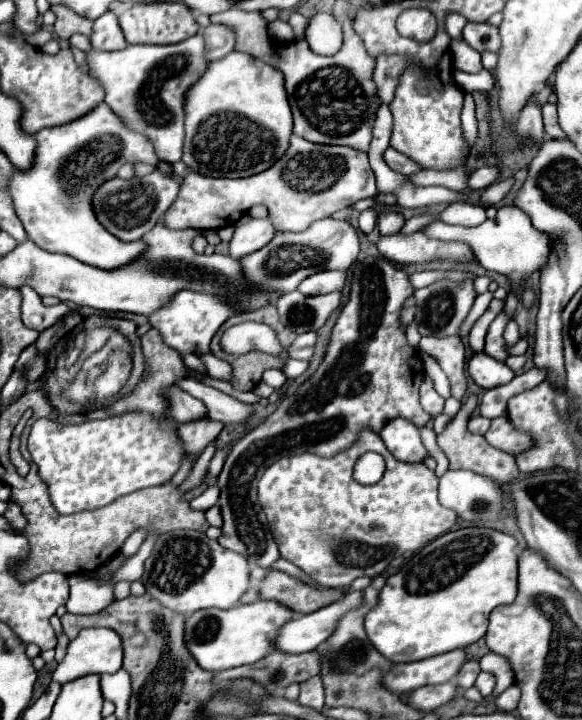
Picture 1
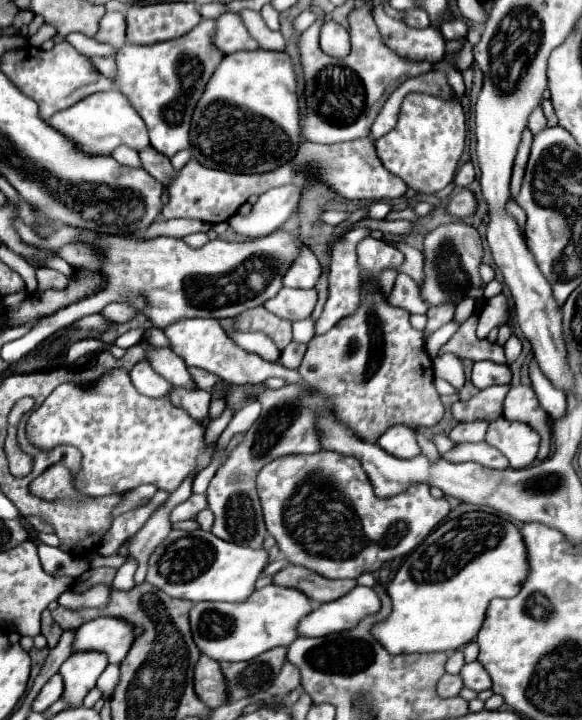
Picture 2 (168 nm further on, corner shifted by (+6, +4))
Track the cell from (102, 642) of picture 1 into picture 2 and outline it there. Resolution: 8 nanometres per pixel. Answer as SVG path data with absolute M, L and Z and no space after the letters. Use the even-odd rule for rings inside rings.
M95 618L75 632L73 652L103 652L109 664L119 664L135 638L135 628L117 618Z

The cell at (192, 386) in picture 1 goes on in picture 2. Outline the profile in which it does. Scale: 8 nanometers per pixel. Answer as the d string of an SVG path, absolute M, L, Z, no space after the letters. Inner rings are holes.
M149 346L147 354L153 370L161 374L167 382L171 382L175 388L195 388L195 382L191 380L187 364L183 364L183 358L175 356L175 352L171 352L169 348Z

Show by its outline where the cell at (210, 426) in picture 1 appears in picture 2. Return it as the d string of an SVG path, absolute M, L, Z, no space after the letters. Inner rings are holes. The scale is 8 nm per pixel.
M173 388L169 394L171 402L183 408L187 414L203 422L209 416L209 392L203 390L183 390L183 388Z

